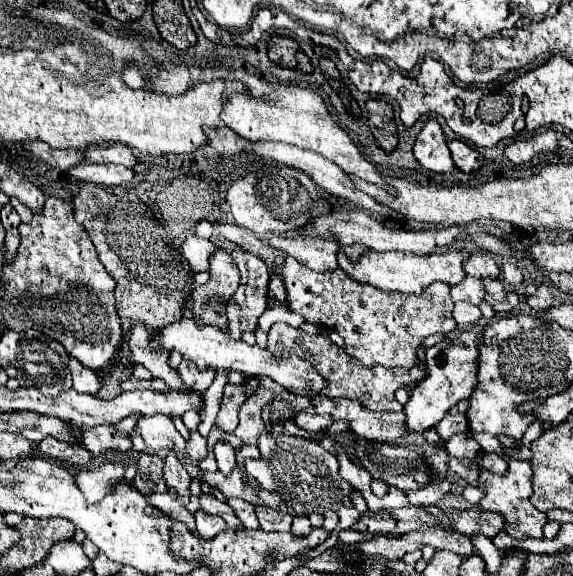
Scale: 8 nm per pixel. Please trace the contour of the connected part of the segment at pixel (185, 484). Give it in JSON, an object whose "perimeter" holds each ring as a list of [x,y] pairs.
{"perimeter":[[[167,450],[167,456],[163,458],[165,462],[165,468],[163,468],[163,478],[165,478],[165,484],[169,488],[175,488],[181,496],[181,504],[185,506],[189,500],[189,484],[191,484],[191,476],[189,472],[185,470],[185,466],[181,464],[181,460],[177,458],[177,454],[173,450]]]}

